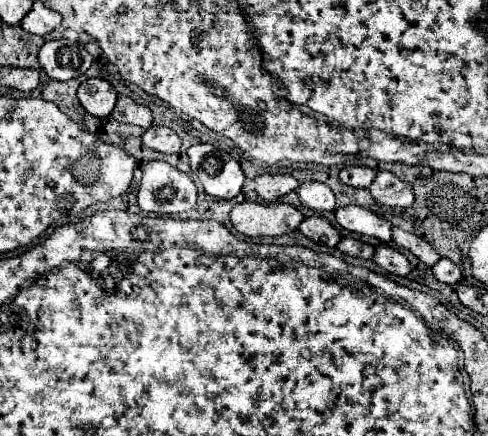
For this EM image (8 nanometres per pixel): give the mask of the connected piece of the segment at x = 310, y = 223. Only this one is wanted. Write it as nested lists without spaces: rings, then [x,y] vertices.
[[[321,216],[305,218],[305,220],[301,222],[299,230],[301,230],[307,238],[311,238],[311,240],[315,240],[315,242],[321,242],[323,236],[325,236],[325,238],[327,238],[327,240],[325,240],[327,246],[337,246],[339,240],[341,240],[341,234],[335,230],[335,226],[333,226],[327,218],[321,218]]]

